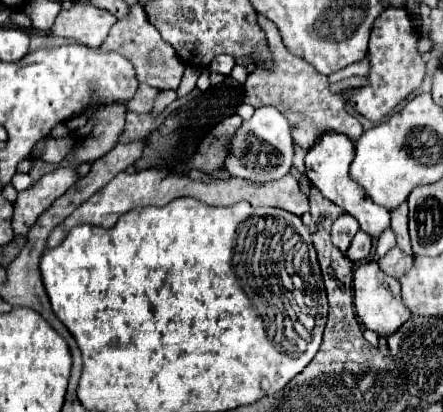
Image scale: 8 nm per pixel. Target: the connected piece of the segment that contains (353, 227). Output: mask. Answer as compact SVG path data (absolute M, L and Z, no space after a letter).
M341 215L335 223L333 223L333 231L331 231L331 235L333 235L333 245L341 251L341 253L345 253L347 249L349 249L349 245L351 245L351 241L353 241L353 237L355 237L355 233L359 231L359 223L351 217L351 215Z

